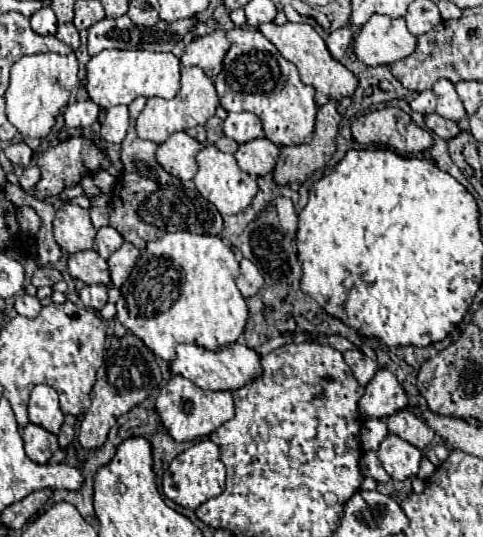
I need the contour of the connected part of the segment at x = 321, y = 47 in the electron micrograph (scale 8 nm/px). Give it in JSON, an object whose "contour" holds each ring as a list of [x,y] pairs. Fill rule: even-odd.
{"contour":[[[265,23],[259,27],[259,31],[279,49],[279,53],[297,65],[301,81],[305,85],[315,87],[315,101],[317,105],[325,105],[329,101],[341,101],[343,97],[351,97],[359,85],[359,79],[337,59],[331,57],[325,41],[319,37],[319,33],[307,25],[307,23],[285,23],[285,25],[275,25],[275,23]]]}

